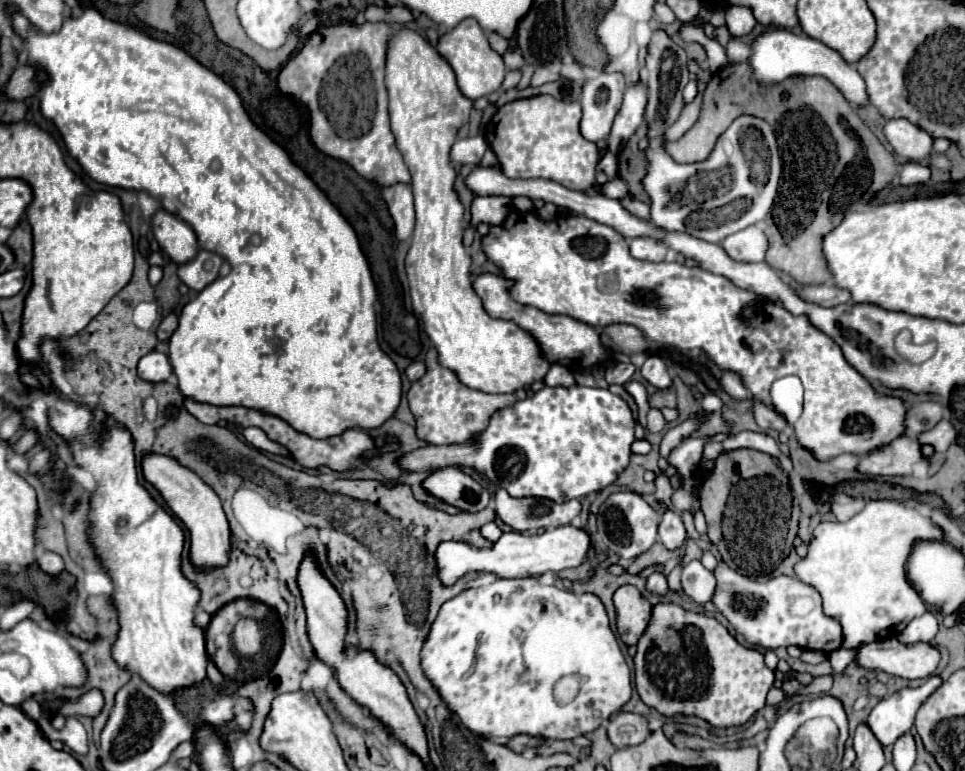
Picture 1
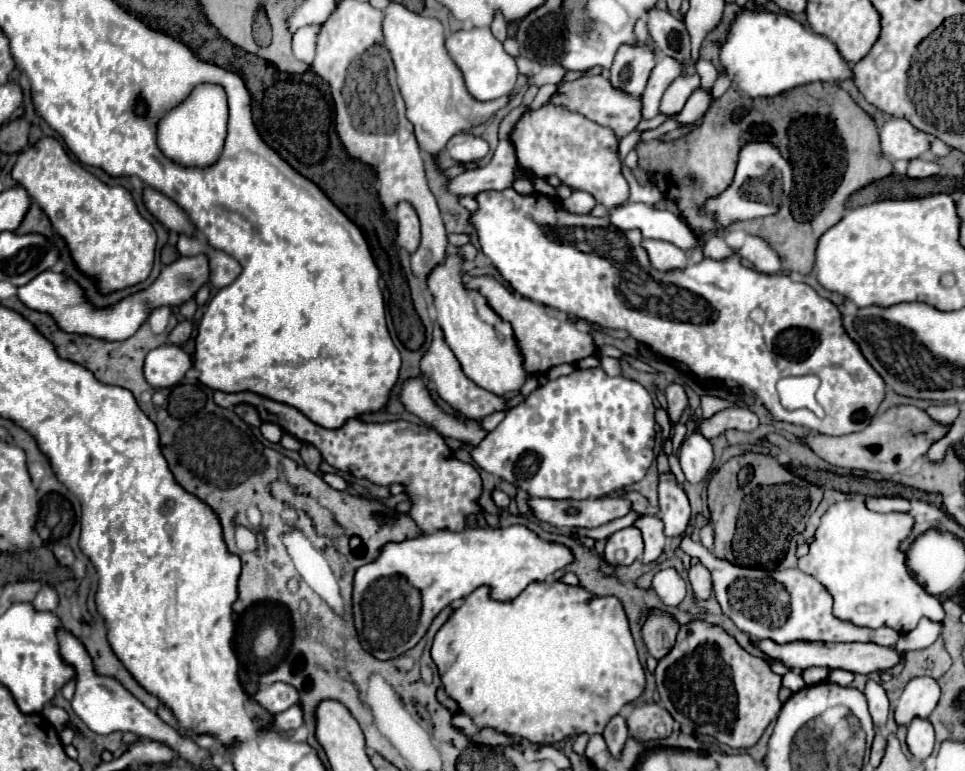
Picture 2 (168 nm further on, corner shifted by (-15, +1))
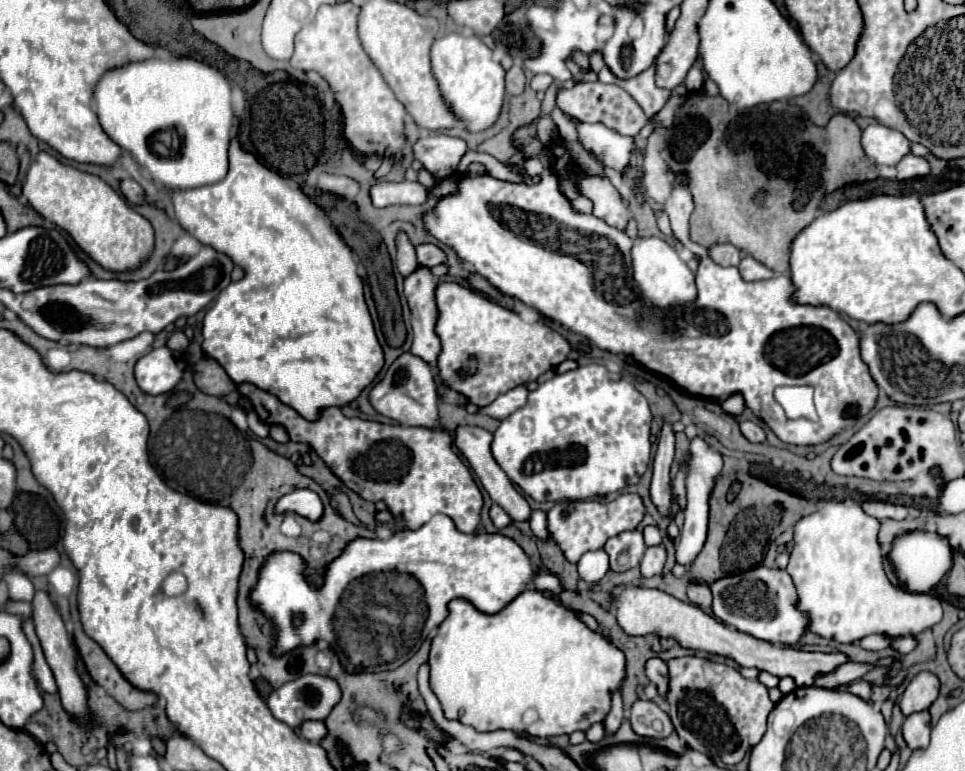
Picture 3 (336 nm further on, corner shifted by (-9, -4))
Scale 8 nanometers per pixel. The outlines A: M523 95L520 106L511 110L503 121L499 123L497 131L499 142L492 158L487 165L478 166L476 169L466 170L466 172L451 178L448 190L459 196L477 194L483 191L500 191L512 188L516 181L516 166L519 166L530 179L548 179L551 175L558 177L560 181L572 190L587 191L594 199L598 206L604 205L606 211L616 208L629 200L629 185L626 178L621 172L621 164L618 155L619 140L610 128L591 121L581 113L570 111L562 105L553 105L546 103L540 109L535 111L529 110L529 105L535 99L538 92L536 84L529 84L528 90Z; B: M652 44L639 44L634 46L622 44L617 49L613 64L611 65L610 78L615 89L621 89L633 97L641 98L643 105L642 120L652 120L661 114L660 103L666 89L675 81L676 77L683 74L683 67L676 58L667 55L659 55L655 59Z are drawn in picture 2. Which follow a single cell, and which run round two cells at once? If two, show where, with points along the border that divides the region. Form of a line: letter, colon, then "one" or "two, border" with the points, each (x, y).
A: two, border (529, 110), (514, 123), (508, 133), (509, 141), (515, 152), (517, 165)
B: two, border (657, 60), (649, 73), (641, 97)

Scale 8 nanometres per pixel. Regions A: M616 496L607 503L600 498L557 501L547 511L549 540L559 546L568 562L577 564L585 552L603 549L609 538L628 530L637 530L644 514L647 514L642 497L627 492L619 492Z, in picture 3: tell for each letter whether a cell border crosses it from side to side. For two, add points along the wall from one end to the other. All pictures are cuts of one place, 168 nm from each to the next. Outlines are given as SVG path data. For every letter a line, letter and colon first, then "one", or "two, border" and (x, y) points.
A: one

